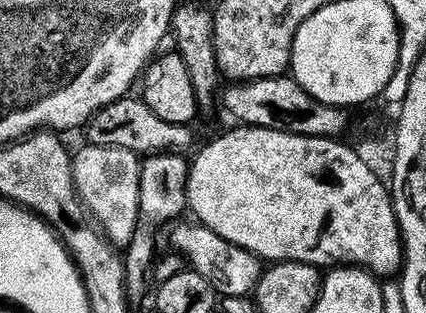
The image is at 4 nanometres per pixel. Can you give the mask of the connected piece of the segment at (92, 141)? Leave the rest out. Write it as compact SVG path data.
M127 96L112 100L112 104L104 104L86 121L85 141L91 146L115 146L128 148L133 154L145 156L163 152L182 152L193 140L194 134L187 124L168 124L168 120L160 120L152 108L138 96Z

